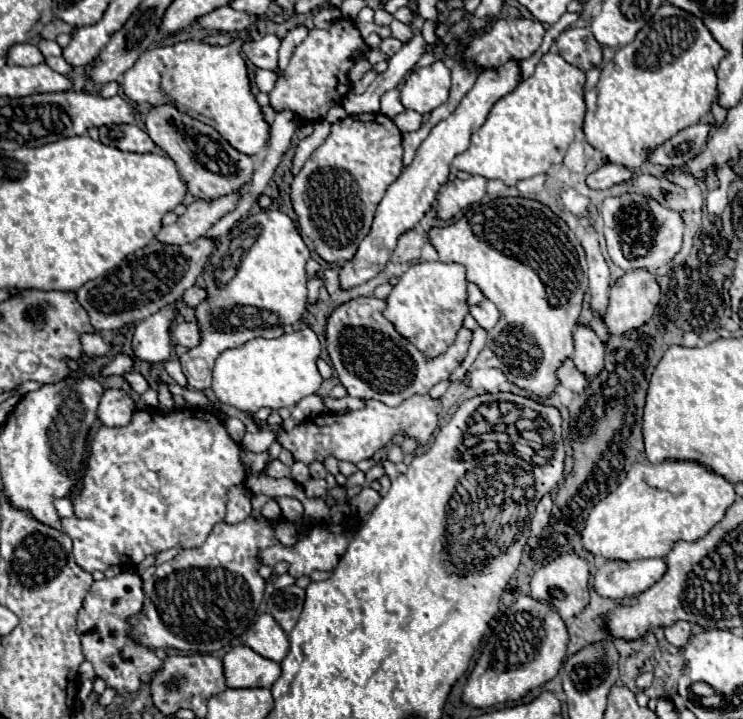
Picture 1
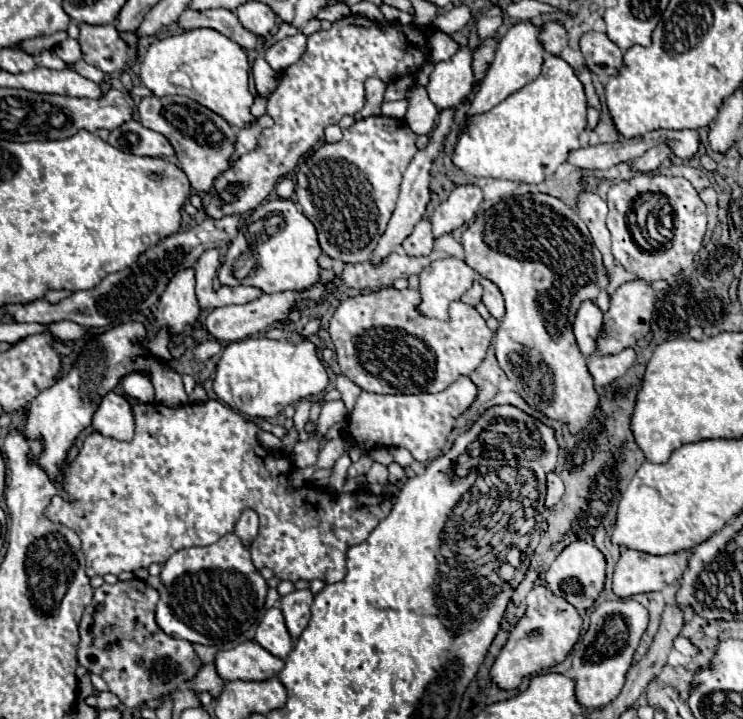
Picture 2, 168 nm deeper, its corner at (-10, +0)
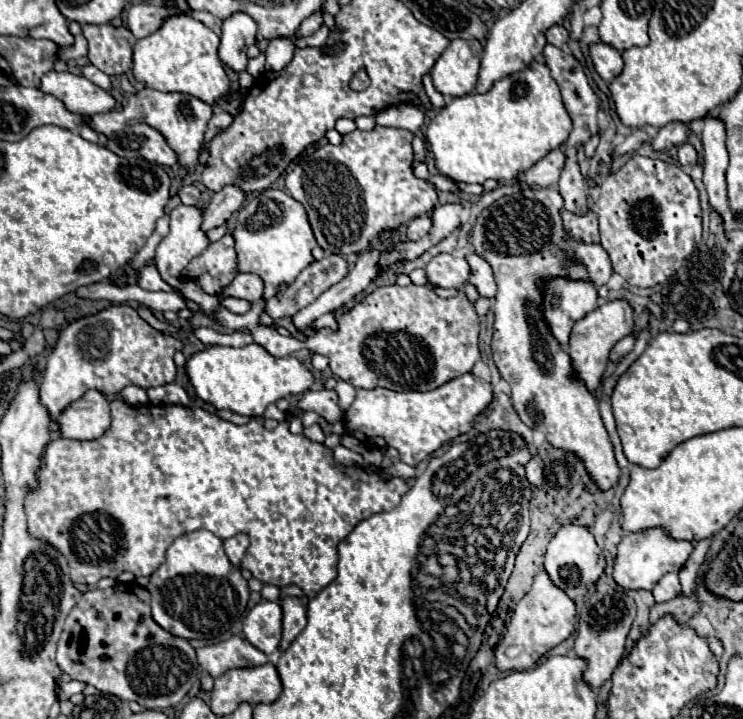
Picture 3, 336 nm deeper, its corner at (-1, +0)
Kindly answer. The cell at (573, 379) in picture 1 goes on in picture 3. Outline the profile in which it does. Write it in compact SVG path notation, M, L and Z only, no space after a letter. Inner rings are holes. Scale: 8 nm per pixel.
M627 335L627 337L623 337L613 349L611 349L611 355L609 355L609 361L611 363L615 363L615 361L619 361L619 359L623 359L631 349L633 349L633 345L635 345L635 337L633 335Z

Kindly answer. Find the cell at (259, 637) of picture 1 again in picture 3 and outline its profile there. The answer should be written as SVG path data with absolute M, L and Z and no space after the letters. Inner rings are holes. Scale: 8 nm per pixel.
M261 601L255 605L245 621L243 621L243 635L245 639L263 651L265 655L271 655L279 649L281 641L281 607L275 601Z

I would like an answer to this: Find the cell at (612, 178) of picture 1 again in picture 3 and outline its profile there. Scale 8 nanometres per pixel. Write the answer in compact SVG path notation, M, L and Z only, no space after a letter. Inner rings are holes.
M669 123L659 129L657 137L651 139L651 147L653 147L653 151L669 151L671 147L685 143L687 135L689 135L689 125Z

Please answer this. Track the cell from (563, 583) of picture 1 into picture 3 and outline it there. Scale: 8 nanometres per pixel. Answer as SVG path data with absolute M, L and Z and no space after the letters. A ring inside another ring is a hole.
M565 525L557 531L557 535L551 539L545 555L545 571L555 587L565 591L571 599L577 599L589 591L591 585L597 583L605 569L605 557L601 555L601 549L597 547L593 535L589 529L579 525Z

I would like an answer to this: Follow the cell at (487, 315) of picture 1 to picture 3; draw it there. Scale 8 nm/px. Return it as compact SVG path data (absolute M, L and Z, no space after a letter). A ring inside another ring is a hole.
M469 251L467 255L467 263L471 267L471 275L469 275L469 283L479 291L479 297L485 299L493 299L497 293L497 285L493 279L493 271L491 267L473 251Z

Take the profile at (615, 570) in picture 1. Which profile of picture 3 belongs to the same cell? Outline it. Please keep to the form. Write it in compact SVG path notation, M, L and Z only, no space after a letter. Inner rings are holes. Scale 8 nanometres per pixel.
M647 529L641 533L629 533L621 539L617 547L615 567L613 567L613 579L623 589L647 589L651 591L655 583L669 571L679 571L689 553L693 551L693 545L689 541L675 541L665 535L663 529Z

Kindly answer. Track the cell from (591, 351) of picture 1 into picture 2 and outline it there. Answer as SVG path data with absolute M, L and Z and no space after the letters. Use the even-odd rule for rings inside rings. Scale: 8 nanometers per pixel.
M584 301L574 319L574 337L582 355L594 355L594 341L602 329L602 311L594 301Z

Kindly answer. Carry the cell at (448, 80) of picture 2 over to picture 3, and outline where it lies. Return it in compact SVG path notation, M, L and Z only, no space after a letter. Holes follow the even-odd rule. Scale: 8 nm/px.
M477 39L451 41L429 73L435 89L447 99L469 95L477 83L481 53L483 47Z

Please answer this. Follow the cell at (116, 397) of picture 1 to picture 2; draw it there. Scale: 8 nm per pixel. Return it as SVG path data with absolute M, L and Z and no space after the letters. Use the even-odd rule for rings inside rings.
M110 391L94 411L92 427L106 437L130 441L134 435L134 415L126 397L120 397Z

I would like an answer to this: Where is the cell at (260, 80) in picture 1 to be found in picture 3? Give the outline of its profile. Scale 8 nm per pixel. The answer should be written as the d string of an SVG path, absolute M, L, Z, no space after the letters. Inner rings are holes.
M237 13L223 21L219 57L237 73L247 69L247 47L257 41L257 23L251 15Z

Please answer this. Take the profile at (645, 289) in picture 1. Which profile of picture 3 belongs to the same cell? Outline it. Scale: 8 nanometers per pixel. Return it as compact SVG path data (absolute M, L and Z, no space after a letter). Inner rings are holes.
M613 299L583 319L579 319L571 331L571 343L569 343L569 355L573 359L575 373L585 381L589 391L595 391L601 383L601 377L605 373L607 361L609 361L609 351L617 341L621 341L625 335L631 335L635 327L633 321L633 307L629 305L627 299Z

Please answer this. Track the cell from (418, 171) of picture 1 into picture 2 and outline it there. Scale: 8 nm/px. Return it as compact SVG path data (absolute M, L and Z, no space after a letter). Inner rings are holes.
M520 21L520 23L512 25L506 31L506 35L498 41L496 55L494 55L494 61L490 63L490 67L486 71L486 77L482 79L480 87L476 89L476 93L472 97L468 115L490 111L494 105L498 105L510 93L518 91L518 87L524 87L526 83L534 81L540 75L540 69L542 69L542 61L544 61L544 53L546 51L542 47L538 35L540 35L540 25L536 25L532 21Z

